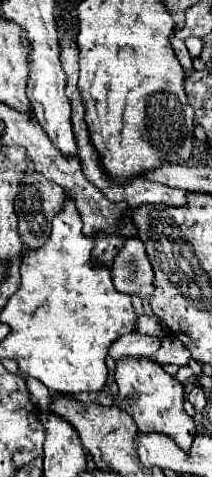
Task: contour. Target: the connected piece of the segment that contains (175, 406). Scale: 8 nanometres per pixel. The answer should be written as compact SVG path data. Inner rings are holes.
M125 357L117 361L115 383L119 387L117 407L127 411L139 433L165 433L179 443L181 449L189 449L195 437L195 423L185 413L185 389L173 375L169 375L153 357Z

